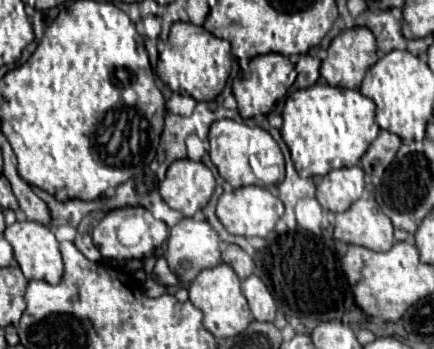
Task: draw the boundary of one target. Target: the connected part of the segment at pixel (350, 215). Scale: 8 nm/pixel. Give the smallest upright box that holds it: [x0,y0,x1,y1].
[335,198,393,252]

